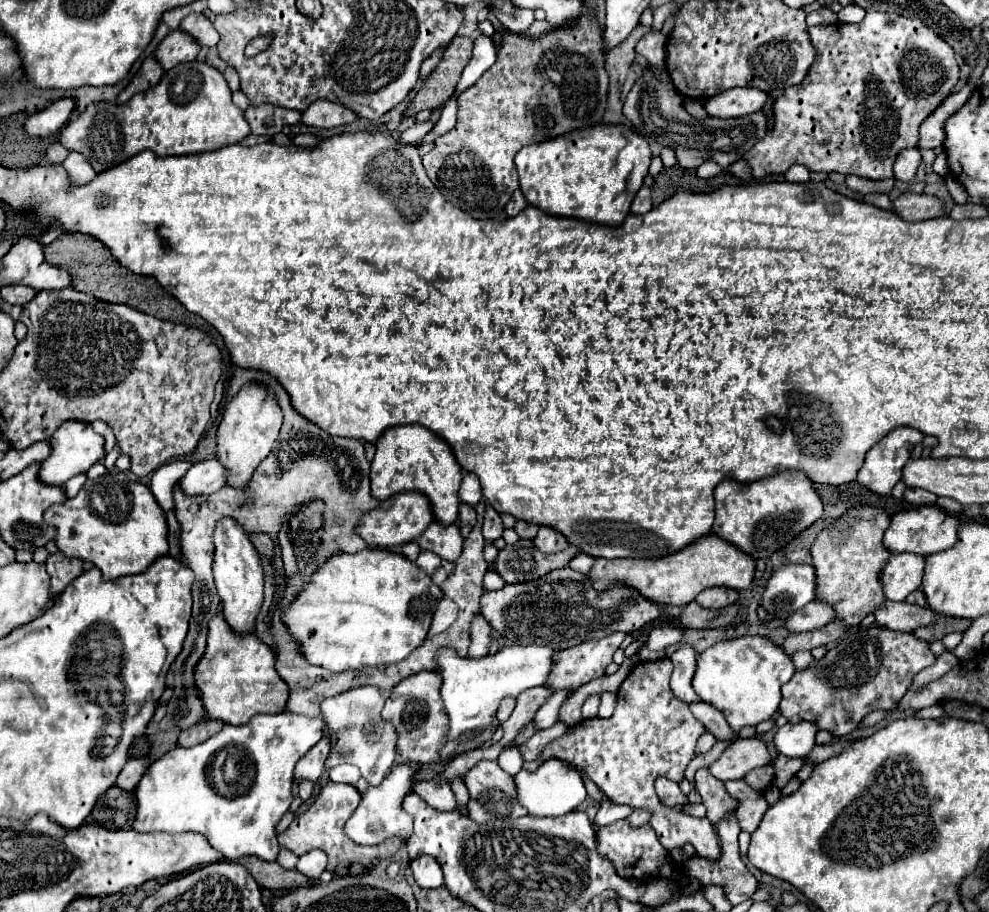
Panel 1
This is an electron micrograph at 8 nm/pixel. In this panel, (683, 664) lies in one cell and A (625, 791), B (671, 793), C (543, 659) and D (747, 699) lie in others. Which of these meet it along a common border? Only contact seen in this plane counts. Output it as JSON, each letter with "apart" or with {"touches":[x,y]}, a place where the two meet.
{"A":{"touches":[670,683]},"B":"apart","C":"apart","D":{"touches":[692,678]}}

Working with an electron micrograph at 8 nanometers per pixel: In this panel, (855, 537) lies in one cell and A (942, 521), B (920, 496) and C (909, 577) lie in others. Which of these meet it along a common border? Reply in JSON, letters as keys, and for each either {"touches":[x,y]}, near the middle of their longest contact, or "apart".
{"A":{"touches":[883,537]},"B":"apart","C":{"touches":[882,580]}}

